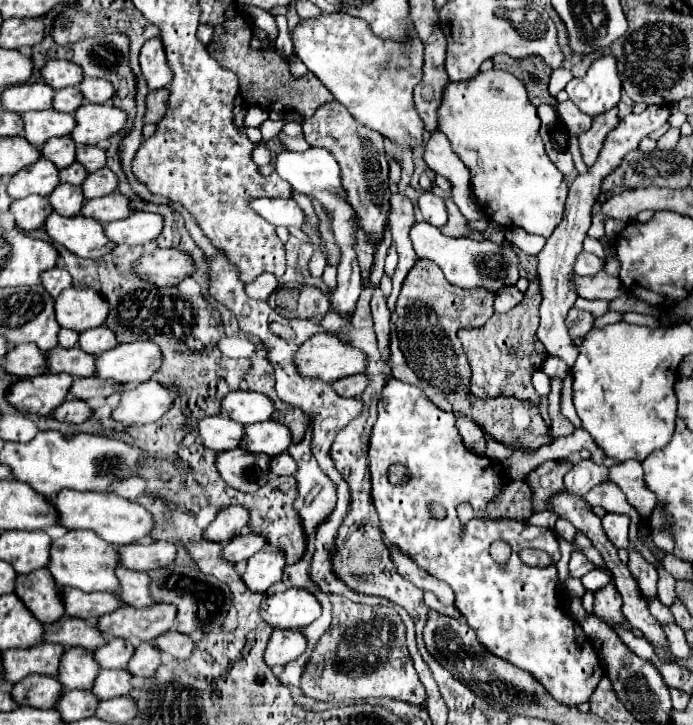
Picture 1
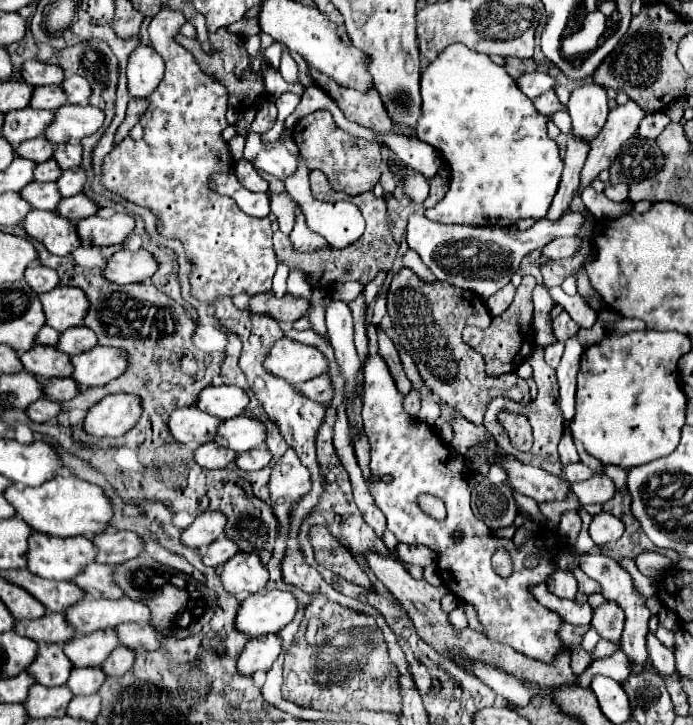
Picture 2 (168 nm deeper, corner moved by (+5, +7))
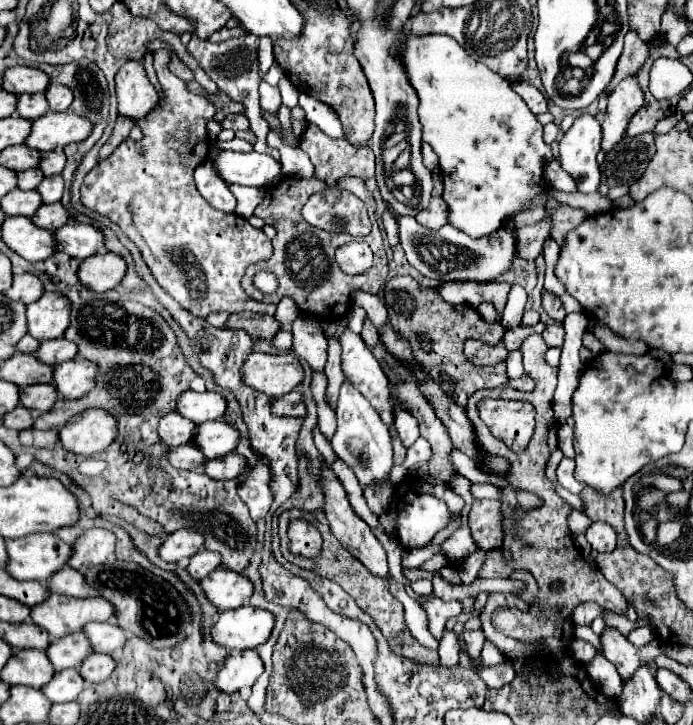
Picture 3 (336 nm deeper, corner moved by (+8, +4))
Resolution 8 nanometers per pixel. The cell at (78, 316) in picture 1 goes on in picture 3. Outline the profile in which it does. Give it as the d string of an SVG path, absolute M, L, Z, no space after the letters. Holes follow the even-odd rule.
M58 292L42 294L40 300L26 306L26 324L28 324L28 334L40 342L60 338L70 324L70 300Z

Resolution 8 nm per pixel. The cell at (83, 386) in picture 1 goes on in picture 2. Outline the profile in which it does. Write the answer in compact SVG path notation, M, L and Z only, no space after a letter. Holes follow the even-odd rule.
M59 377L59 379L45 379L43 381L45 397L51 397L53 401L63 403L77 397L79 385L75 385L73 377Z

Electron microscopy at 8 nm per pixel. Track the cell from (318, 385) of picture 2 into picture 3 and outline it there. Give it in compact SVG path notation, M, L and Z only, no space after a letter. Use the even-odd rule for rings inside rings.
M288 392L282 398L276 398L272 402L272 414L274 416L296 416L296 418L304 418L306 416L306 406L302 402L302 394L300 392Z

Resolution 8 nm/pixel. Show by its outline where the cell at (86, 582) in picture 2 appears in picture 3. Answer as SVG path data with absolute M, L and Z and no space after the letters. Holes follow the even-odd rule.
M60 568L56 576L48 582L48 592L50 594L64 594L64 596L74 596L74 598L92 598L98 596L92 588L88 588L84 576L76 572L74 568Z

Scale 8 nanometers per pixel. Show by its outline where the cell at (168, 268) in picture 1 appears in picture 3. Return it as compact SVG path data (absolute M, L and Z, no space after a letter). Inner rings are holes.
M98 252L96 256L84 260L78 268L78 280L94 292L106 292L116 288L124 274L126 274L124 258L112 252Z

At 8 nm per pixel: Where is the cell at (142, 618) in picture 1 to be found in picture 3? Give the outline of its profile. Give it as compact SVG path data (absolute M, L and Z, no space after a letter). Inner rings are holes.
M50 594L44 602L30 608L30 618L36 626L48 632L50 640L80 632L88 622L108 622L114 618L114 606L96 598L70 598Z

